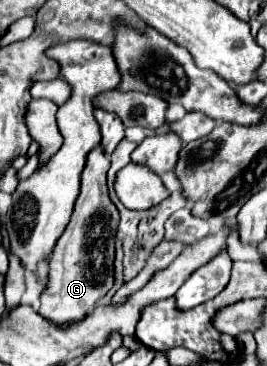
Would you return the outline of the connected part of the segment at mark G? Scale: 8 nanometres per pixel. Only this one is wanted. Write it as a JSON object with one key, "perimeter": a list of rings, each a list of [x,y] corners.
{"perimeter":[[[102,145],[94,147],[86,157],[86,167],[82,171],[80,195],[76,199],[74,213],[64,233],[56,241],[50,255],[50,271],[48,285],[40,295],[38,313],[54,323],[68,323],[82,319],[88,311],[92,311],[94,303],[108,293],[114,281],[114,235],[118,223],[118,209],[108,197],[106,189],[106,171],[110,167],[110,159]]]}

